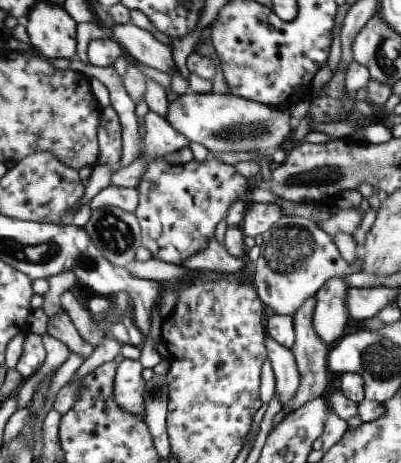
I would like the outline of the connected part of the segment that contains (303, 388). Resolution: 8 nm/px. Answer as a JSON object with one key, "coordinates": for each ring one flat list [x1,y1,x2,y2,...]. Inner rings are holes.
{"coordinates":[[308,298,302,303,293,314,293,325,295,332,295,343,292,352,295,356,295,363,300,375,300,384,295,395,288,399,283,406,284,414,288,415,297,408,300,408,305,402,322,397,330,387,329,377,327,375,327,362,329,357,329,347,326,346,321,338,316,334,312,326,312,315,315,309,316,298]]}

